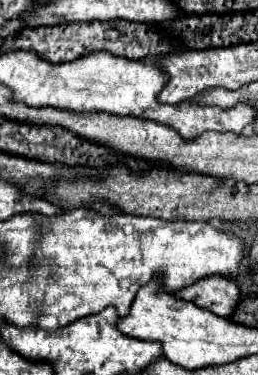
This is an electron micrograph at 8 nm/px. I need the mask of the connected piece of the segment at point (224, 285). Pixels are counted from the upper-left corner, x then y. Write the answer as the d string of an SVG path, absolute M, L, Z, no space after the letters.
M203 277L203 281L195 281L195 285L189 285L175 295L179 299L203 305L203 309L209 309L221 317L231 317L241 301L239 287L231 279L223 277Z

